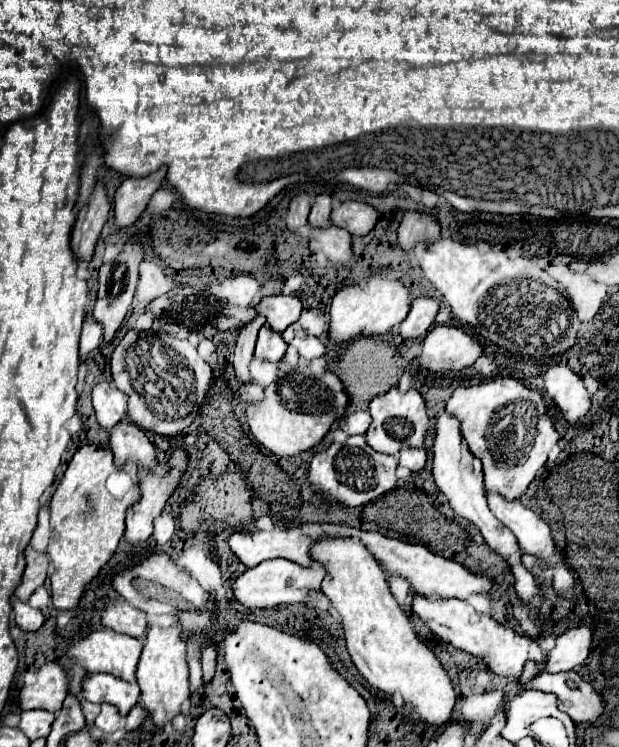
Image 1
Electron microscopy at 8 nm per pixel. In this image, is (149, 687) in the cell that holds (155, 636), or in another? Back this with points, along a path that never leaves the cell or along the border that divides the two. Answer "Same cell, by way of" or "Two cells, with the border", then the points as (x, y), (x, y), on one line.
Same cell, by way of (165, 661)

